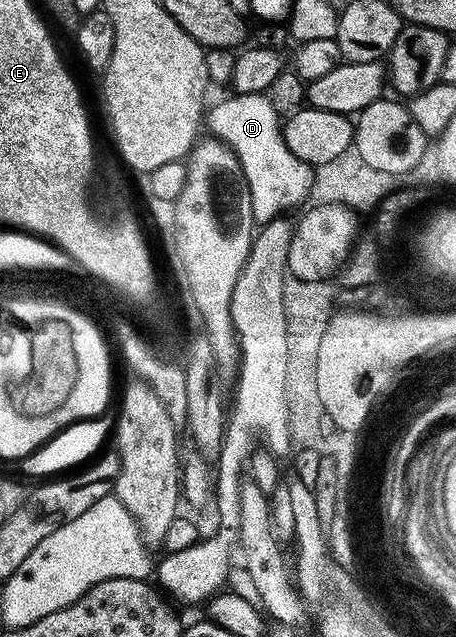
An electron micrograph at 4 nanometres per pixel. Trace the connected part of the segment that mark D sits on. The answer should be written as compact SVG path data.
M234 94L217 104L207 115L212 133L225 142L242 166L251 196L252 220L264 225L285 210L307 201L311 194L313 167L289 151L282 135L280 115L266 94Z

